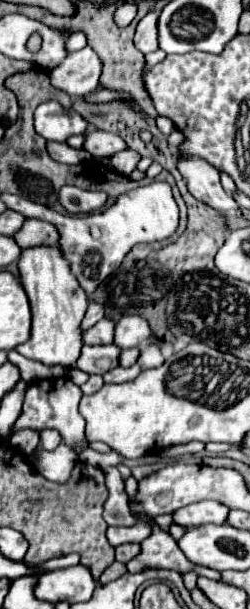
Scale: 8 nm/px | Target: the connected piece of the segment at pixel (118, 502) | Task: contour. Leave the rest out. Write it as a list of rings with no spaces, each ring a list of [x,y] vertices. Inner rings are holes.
[[[110,466],[104,470],[106,474],[106,488],[108,488],[108,500],[104,502],[104,520],[110,526],[132,526],[136,518],[130,514],[128,506],[128,494],[124,490],[124,480],[118,472],[118,468]]]

